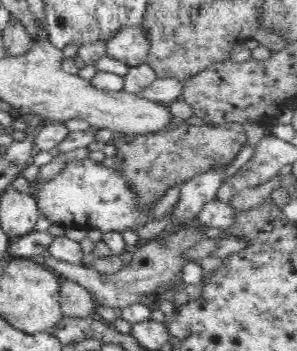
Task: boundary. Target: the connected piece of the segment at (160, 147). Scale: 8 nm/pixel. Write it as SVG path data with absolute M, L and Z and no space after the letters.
M175 122L172 129L162 133L136 137L116 134L111 143L118 148L120 157L124 157L122 170L128 175L130 186L136 190L140 206L146 210L177 183L187 182L213 168L229 166L246 145L247 136L240 123L196 126Z

